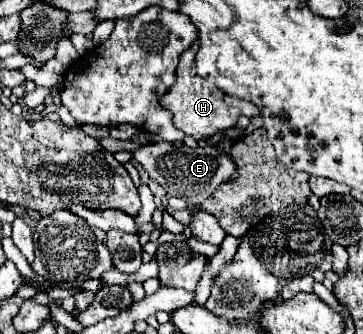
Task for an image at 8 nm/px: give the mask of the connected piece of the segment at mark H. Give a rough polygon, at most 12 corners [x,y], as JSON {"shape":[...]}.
{"shape":[[197,42],[181,54],[161,98],[173,124],[199,142],[235,126],[253,102],[197,76]]}

